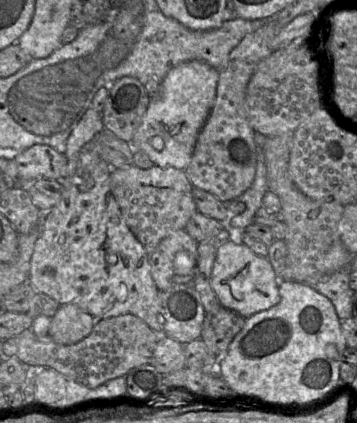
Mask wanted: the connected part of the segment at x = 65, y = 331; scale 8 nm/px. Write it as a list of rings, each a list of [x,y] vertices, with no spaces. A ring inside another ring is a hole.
[[[75,304],[59,306],[51,318],[48,337],[61,345],[73,345],[90,335],[96,319]]]

